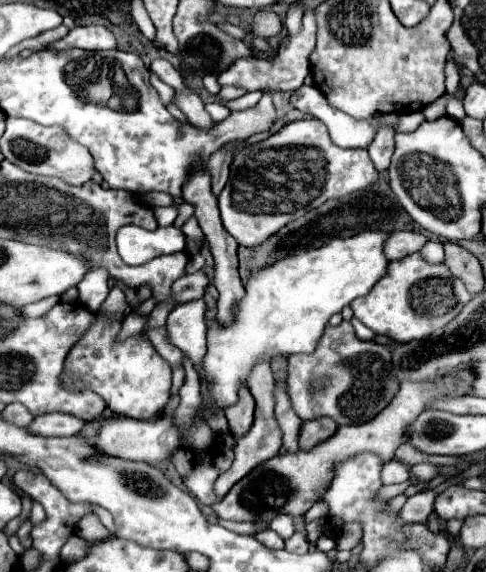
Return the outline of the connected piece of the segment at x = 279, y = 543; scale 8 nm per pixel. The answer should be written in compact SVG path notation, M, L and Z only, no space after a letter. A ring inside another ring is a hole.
M262 530L262 532L258 532L256 534L256 538L258 538L258 542L262 542L266 548L270 548L270 550L282 550L284 548L284 540L274 532L274 530Z

